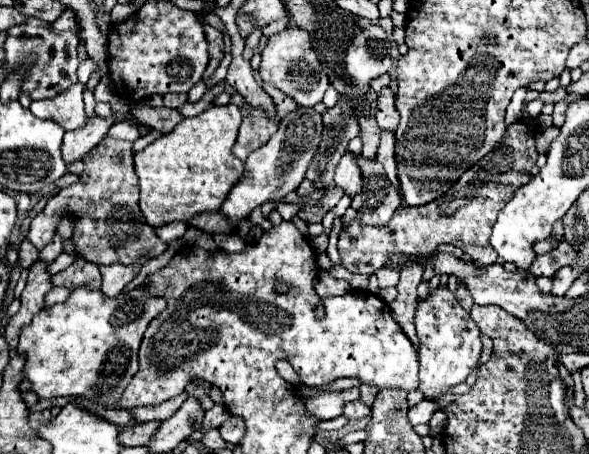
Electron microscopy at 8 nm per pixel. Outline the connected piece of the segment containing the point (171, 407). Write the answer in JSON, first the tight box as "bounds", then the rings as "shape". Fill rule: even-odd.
{"bounds":[130,393,188,423],"shape":[[[182,393],[174,399],[168,399],[166,403],[158,405],[158,407],[134,407],[134,409],[130,409],[130,413],[138,423],[142,423],[142,421],[166,421],[178,411],[178,407],[186,401],[186,397],[188,395]]]}

